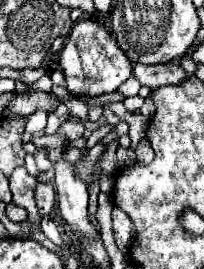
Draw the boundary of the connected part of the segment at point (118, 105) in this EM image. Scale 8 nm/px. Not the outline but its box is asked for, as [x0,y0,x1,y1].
[106,102,149,150]

